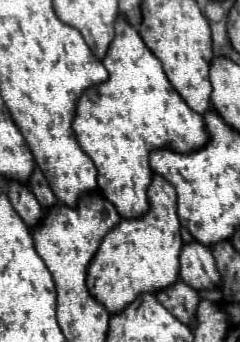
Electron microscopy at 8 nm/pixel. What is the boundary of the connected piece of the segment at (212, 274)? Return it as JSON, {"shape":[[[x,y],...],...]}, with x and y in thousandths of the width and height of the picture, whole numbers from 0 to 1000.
{"shape":[[[817,702],[758,719],[750,813],[808,848],[883,848],[917,830],[917,801],[900,789],[900,766],[867,719]]]}

